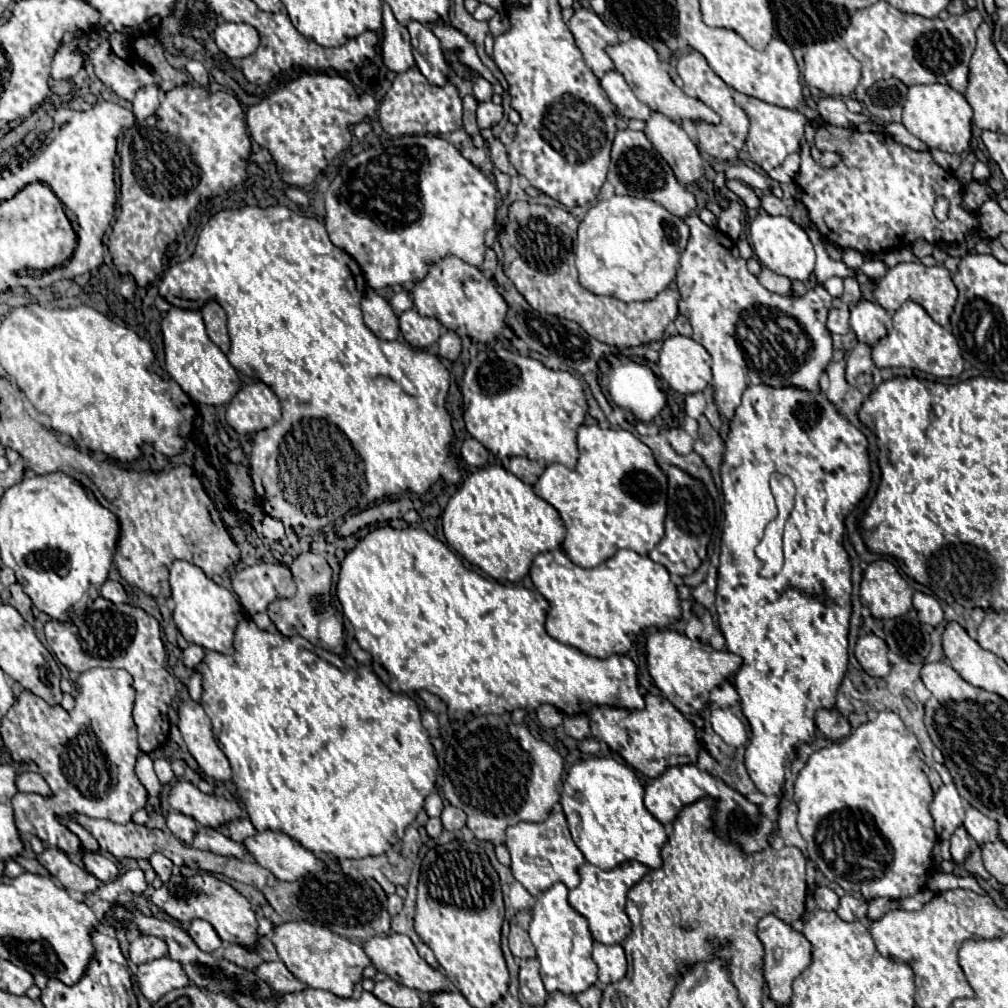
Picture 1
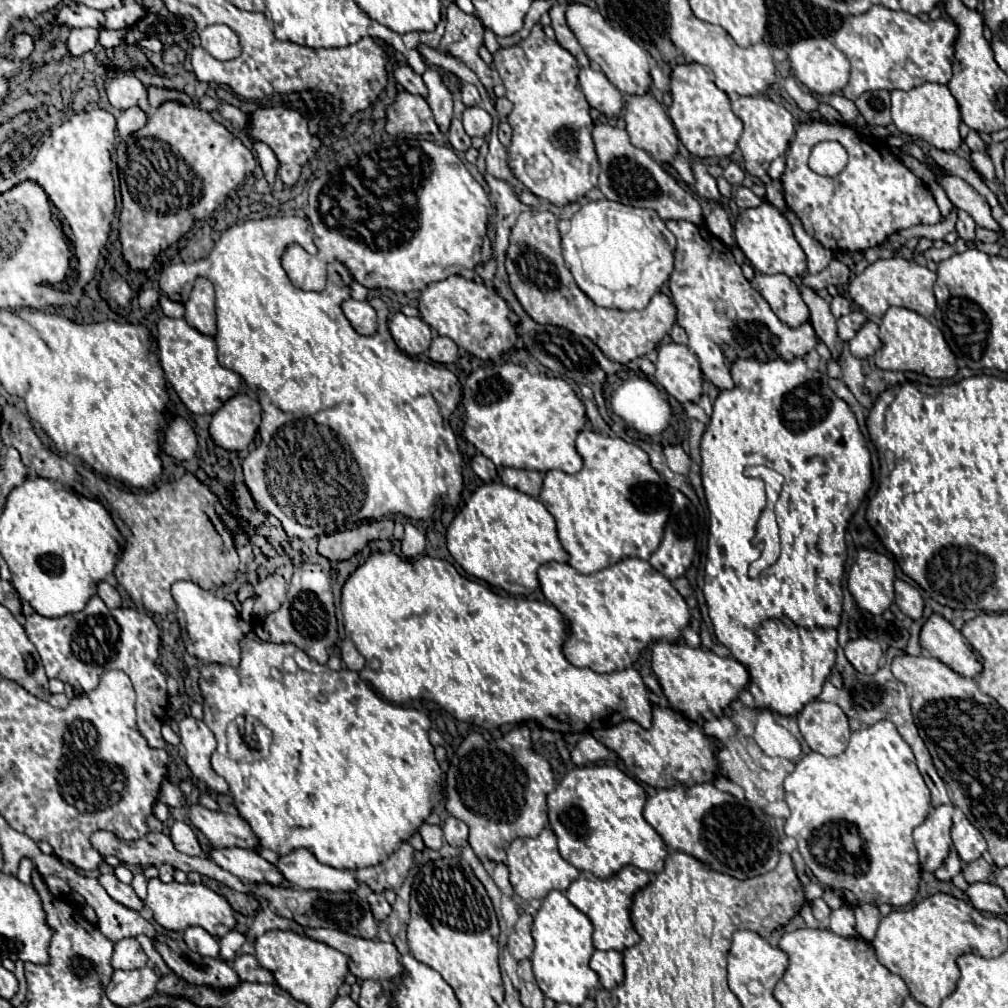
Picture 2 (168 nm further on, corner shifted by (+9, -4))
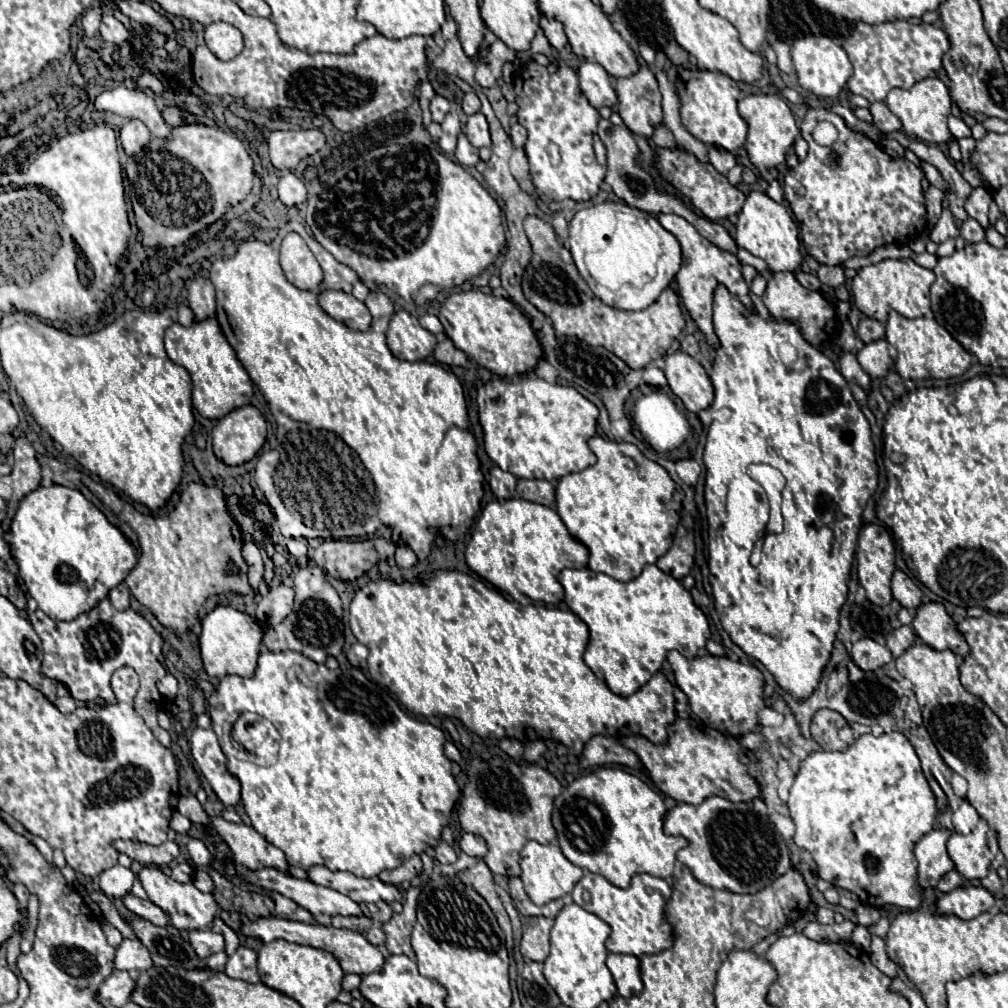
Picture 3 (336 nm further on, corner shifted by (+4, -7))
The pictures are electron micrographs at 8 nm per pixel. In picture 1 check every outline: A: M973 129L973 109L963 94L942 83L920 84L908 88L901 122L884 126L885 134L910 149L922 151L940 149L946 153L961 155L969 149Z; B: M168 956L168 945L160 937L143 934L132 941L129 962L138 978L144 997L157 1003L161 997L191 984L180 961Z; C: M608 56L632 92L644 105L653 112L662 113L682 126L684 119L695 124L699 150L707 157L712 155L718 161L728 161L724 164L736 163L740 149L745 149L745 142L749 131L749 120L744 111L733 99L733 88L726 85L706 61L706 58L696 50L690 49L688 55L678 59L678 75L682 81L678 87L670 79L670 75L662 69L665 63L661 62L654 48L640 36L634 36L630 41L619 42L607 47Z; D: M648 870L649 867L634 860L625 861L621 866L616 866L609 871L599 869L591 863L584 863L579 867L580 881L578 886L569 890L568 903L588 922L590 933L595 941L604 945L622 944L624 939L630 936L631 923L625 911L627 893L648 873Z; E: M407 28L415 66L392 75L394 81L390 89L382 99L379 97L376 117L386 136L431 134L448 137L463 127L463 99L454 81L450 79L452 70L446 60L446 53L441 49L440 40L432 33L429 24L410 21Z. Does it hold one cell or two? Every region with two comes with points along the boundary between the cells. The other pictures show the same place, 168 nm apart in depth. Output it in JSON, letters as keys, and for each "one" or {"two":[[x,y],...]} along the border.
{"A":{"two":[[901,121],[903,126],[927,147]]},"B":{"two":[[166,956],[148,960],[134,967]]},"C":{"two":[[681,84],[687,94],[705,102],[719,116],[718,124],[701,121],[695,124]]},"D":"one","E":{"two":[[416,65],[434,84],[443,84],[449,77]]}}

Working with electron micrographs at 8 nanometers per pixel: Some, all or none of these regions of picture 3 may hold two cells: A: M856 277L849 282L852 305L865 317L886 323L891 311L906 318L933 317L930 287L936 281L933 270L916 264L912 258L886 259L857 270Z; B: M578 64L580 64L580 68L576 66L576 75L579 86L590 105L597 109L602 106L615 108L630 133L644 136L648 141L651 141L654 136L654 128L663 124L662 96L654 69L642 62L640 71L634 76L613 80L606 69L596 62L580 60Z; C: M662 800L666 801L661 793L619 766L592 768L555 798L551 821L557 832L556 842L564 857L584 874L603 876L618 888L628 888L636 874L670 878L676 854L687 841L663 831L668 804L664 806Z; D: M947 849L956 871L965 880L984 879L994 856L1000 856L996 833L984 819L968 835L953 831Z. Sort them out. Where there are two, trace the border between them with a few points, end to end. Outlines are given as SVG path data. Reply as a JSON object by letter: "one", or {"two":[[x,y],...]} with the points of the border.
{"A":"one","B":{"two":[[614,80],[614,91],[617,95],[615,108]]},"C":"one","D":"one"}

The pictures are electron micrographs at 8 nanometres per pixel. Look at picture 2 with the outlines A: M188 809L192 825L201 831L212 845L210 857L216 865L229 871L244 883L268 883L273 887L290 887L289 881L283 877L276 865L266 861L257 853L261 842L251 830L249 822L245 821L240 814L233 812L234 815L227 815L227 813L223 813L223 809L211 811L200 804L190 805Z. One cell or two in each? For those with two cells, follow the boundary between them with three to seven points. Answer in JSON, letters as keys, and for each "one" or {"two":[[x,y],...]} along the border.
{"A":{"two":[[213,848],[238,846],[256,852]]}}

